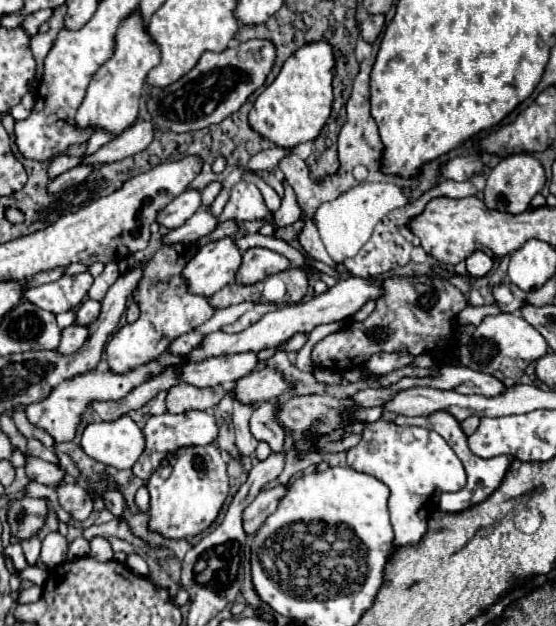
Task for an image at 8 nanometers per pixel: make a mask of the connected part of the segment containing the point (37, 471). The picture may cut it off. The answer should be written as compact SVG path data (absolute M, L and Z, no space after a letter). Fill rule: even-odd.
M27 456L25 460L25 472L27 472L27 478L29 480L35 480L39 484L45 484L45 486L57 486L65 472L57 466L57 464L49 464L45 460L39 460L39 458L31 458Z

